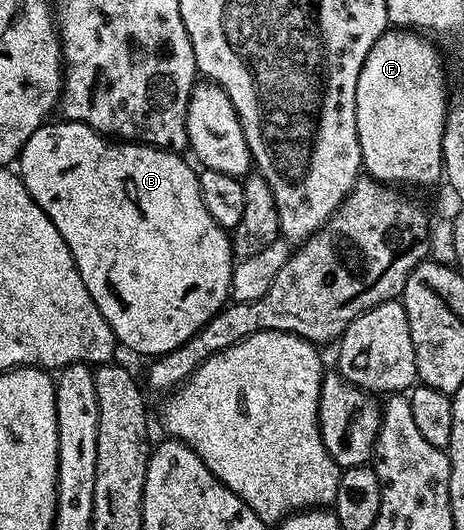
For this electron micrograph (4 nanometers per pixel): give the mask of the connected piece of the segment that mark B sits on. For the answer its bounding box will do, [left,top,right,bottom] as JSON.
[18,121,234,356]

